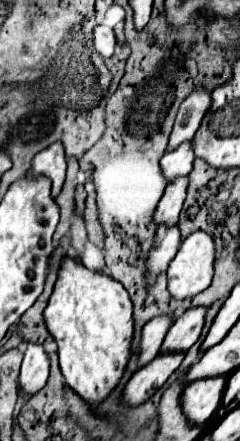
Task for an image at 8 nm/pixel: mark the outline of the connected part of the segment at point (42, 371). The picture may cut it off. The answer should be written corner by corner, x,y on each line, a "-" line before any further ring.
27,343
19,375
21,389
31,397
45,387
47,377
49,377
49,355
45,347
39,343

